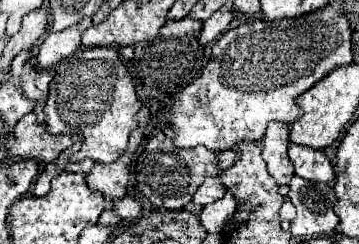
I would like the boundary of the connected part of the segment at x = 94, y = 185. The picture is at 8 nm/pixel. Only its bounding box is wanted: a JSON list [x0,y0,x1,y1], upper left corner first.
[87,108,151,200]

